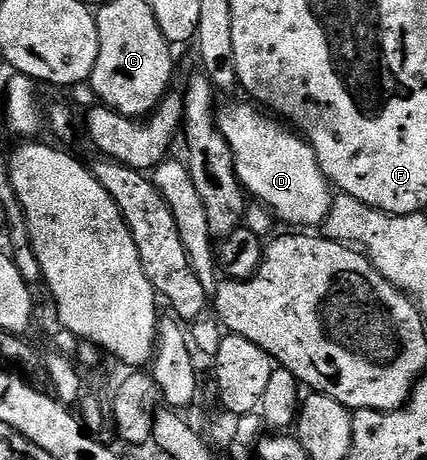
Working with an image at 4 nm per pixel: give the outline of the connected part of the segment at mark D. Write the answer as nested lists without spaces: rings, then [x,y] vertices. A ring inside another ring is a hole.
[[[235,104],[224,112],[222,109],[217,116],[221,134],[231,147],[235,173],[244,193],[270,208],[278,223],[280,220],[283,224],[292,224],[295,230],[318,229],[331,209],[333,185],[321,170],[315,152],[302,135],[247,104]]]

